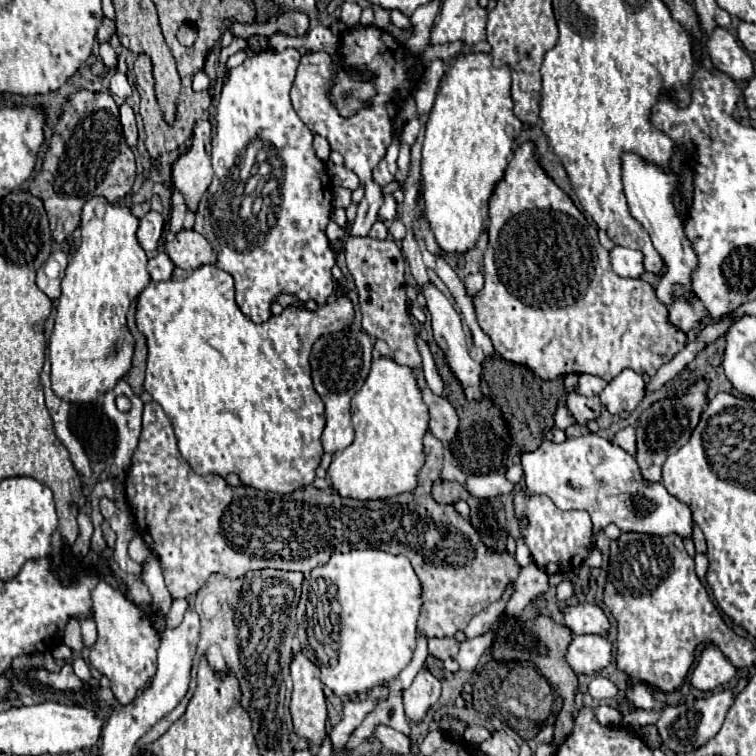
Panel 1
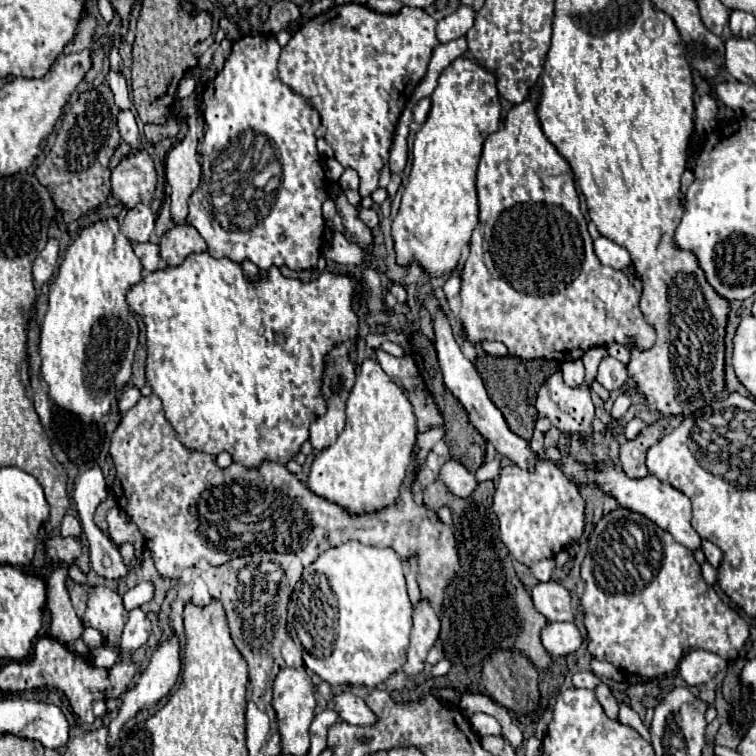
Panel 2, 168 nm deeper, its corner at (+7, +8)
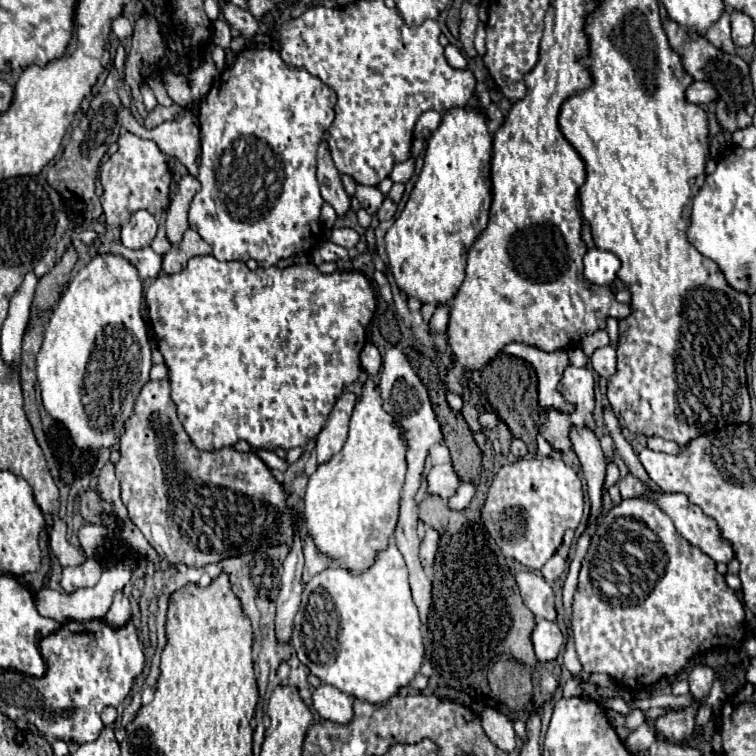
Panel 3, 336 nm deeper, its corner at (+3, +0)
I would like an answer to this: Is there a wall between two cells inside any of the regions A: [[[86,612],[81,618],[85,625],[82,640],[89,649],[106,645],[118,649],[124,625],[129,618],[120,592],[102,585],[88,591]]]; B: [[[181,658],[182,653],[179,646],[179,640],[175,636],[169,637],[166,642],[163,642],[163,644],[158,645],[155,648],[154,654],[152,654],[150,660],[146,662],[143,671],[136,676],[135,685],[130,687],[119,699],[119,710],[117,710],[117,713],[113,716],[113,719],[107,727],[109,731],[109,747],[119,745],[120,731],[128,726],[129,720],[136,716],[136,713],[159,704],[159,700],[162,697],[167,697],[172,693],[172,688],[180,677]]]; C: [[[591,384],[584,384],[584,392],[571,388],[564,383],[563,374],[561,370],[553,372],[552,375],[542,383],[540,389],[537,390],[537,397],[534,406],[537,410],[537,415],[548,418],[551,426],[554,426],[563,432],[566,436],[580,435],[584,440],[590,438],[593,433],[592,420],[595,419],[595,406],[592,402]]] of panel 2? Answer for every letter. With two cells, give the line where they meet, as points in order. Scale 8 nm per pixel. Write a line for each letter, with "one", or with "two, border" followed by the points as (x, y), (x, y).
A: two, border (85, 625), (97, 629), (105, 644)
B: one
C: one

